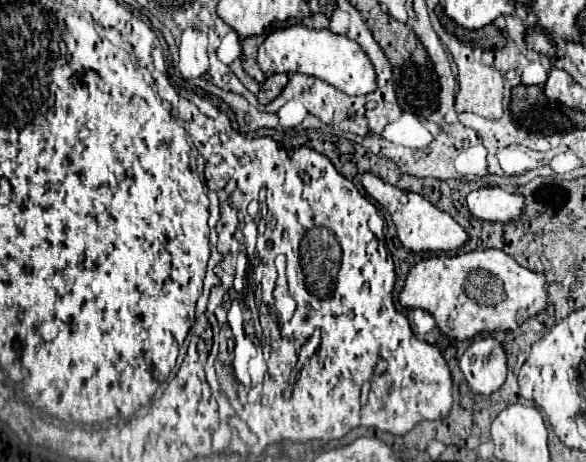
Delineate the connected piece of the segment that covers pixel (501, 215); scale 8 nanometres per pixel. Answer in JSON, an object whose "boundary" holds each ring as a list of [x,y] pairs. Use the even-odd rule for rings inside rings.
{"boundary":[[[481,187],[467,195],[469,211],[483,221],[511,221],[521,215],[521,205],[525,199],[521,195],[507,193],[499,187]]]}

